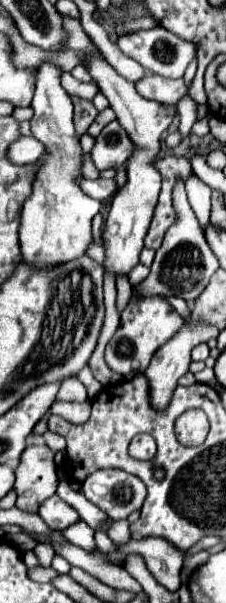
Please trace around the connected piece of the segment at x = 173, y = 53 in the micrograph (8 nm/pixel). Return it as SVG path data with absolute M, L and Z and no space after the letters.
M153 27L153 29L141 29L135 31L131 35L123 35L117 41L119 49L129 55L131 59L135 59L139 65L143 65L143 69L147 69L149 73L161 75L161 77L169 77L169 79L179 79L183 77L187 65L191 63L191 59L197 55L193 49L193 43L189 41L181 41L177 35L169 33L165 27Z

